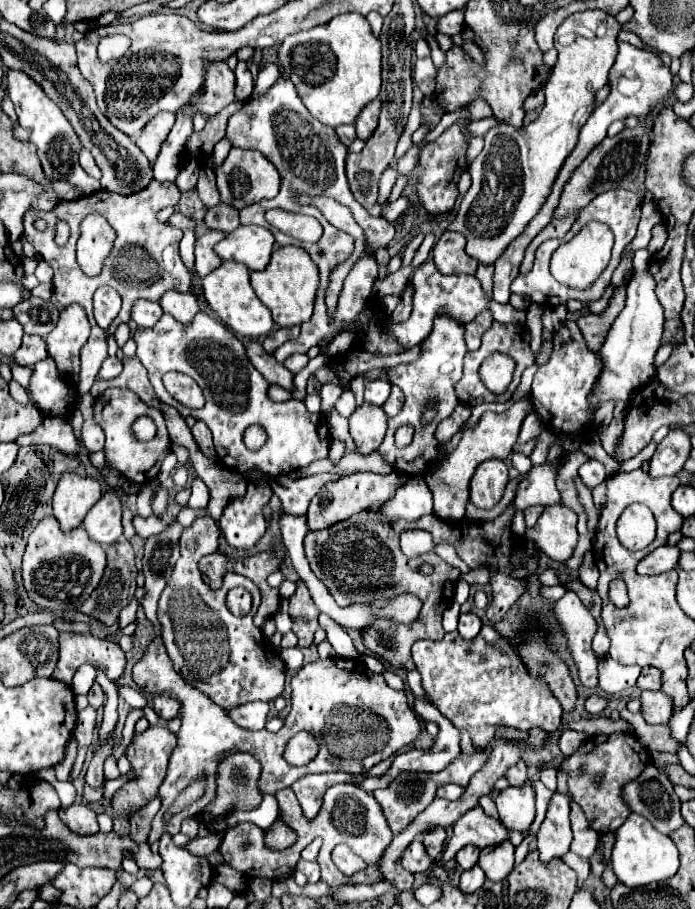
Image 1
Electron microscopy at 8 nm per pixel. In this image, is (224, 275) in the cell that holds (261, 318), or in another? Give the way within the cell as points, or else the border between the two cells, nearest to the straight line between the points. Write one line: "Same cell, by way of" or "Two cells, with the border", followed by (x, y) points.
Same cell, by way of (259, 324), (244, 315)

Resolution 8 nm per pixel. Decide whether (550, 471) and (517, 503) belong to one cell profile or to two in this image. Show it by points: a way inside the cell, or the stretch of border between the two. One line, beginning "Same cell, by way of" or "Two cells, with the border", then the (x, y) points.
Same cell, by way of (532, 489)

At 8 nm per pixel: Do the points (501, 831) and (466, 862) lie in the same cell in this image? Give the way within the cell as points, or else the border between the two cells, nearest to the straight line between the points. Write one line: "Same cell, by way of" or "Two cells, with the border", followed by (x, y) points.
Two cells, with the border (454, 858), (455, 854), (457, 854), (457, 852), (459, 852), (459, 850), (461, 850), (461, 848), (464, 848), (465, 846), (473, 845), (481, 849)

